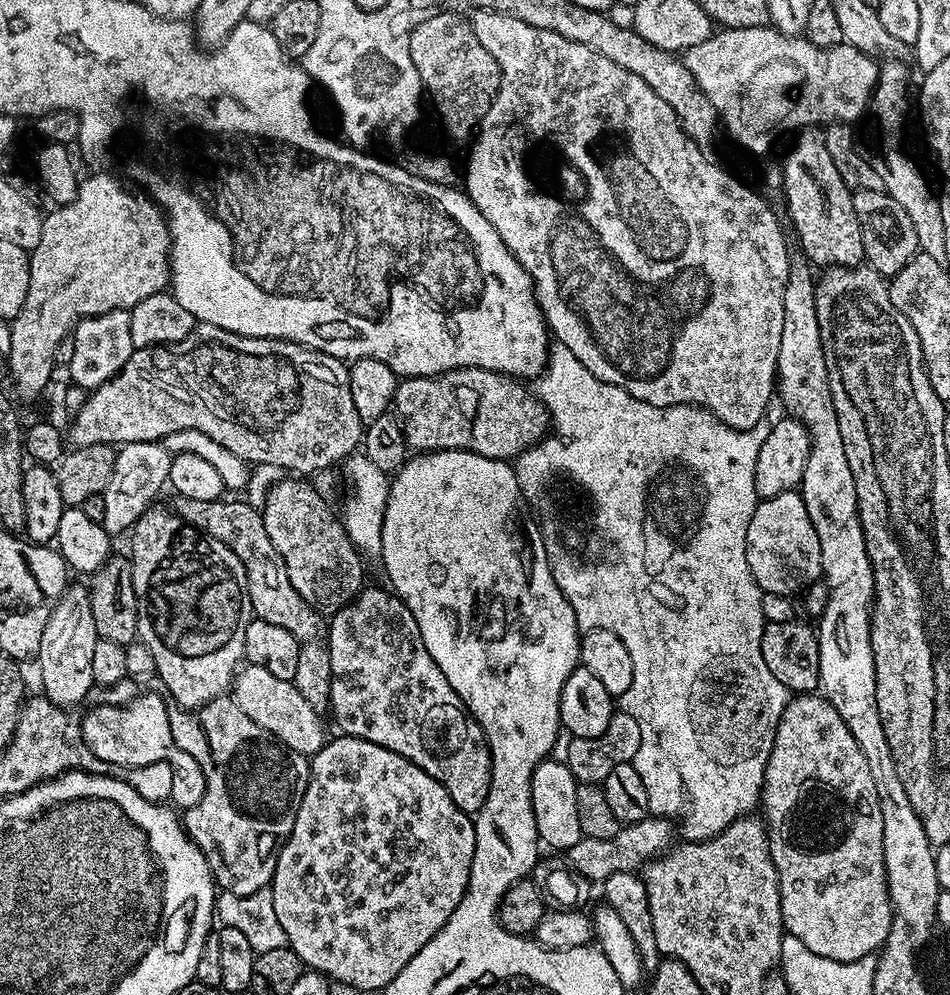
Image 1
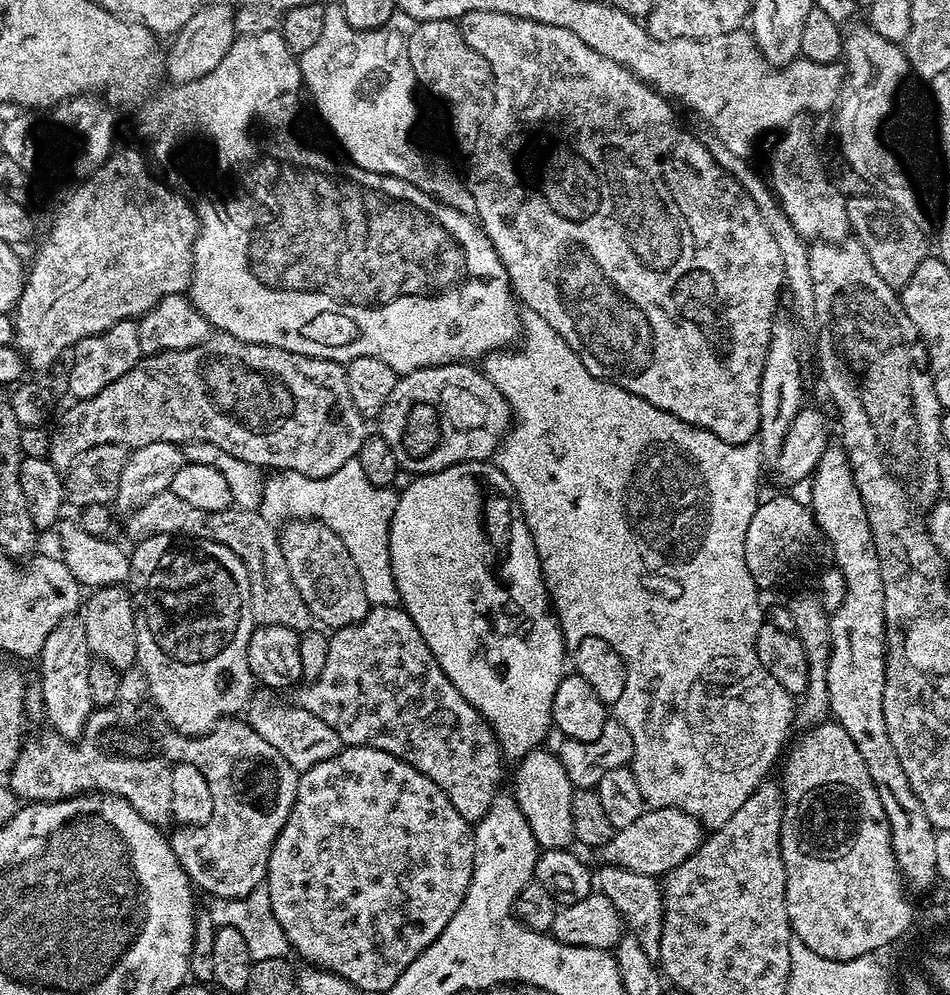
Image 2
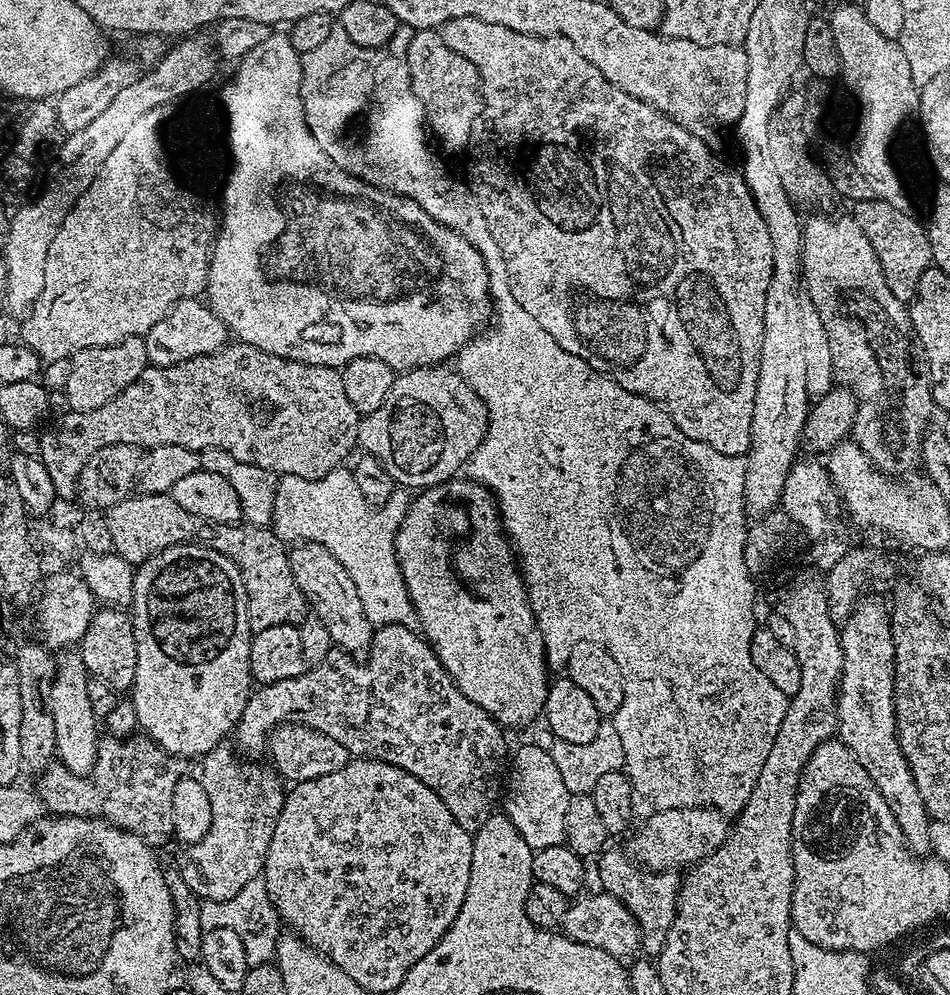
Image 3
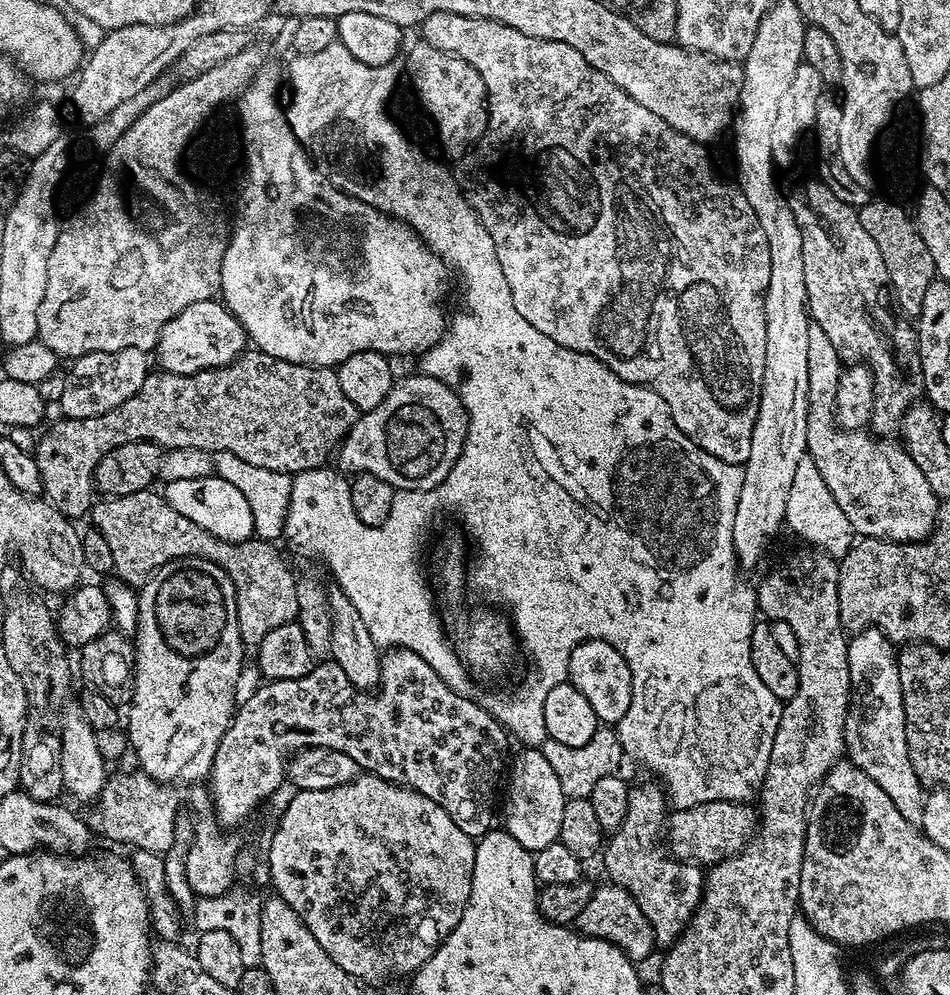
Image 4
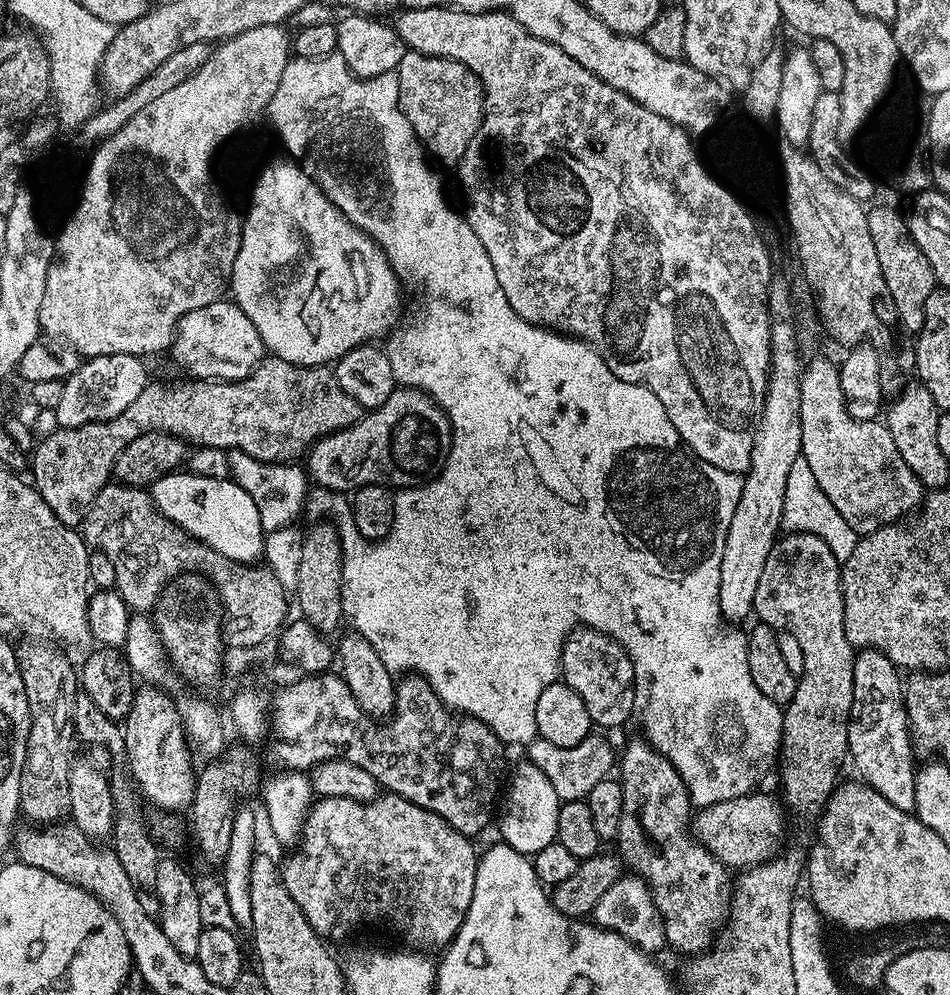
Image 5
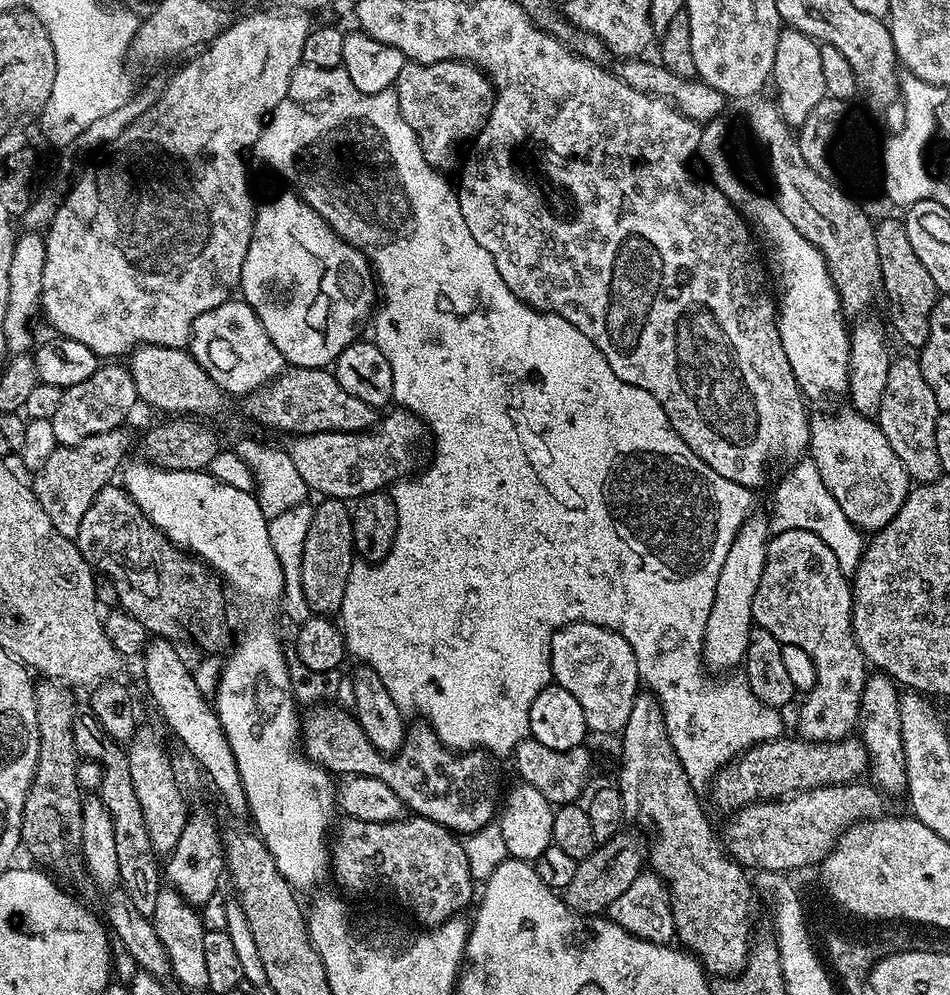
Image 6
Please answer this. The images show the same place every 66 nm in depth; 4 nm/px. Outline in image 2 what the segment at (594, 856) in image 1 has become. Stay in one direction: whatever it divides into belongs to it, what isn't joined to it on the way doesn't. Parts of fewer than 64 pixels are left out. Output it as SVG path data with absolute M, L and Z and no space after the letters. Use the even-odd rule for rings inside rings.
M648 808L630 826L615 829L610 838L598 849L605 865L625 868L634 874L663 878L686 862L690 854L700 849L706 839L705 829L699 820L677 808Z

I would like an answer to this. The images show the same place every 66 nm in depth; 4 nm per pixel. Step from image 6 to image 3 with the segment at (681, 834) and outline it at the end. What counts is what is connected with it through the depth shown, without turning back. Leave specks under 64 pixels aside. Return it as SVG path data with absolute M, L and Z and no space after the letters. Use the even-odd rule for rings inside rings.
M615 846L600 853L595 861L596 872L600 875L599 887L618 898L618 902L622 902L622 906L626 906L626 910L634 914L640 927L640 947L643 955L656 958L660 955L662 946L666 946L666 934L670 934L670 926L674 926L682 880L676 872L654 872L637 863L629 853L628 856L619 852Z

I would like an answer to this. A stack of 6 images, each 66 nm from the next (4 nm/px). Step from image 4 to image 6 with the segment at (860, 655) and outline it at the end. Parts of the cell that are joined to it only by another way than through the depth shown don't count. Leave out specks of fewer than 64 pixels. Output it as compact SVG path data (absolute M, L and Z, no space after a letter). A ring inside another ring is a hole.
M872 675L865 679L864 689L860 695L858 738L864 744L868 755L871 783L889 797L890 795L903 797L908 791L908 779L906 778L906 758L902 750L902 718L898 685L891 676Z

